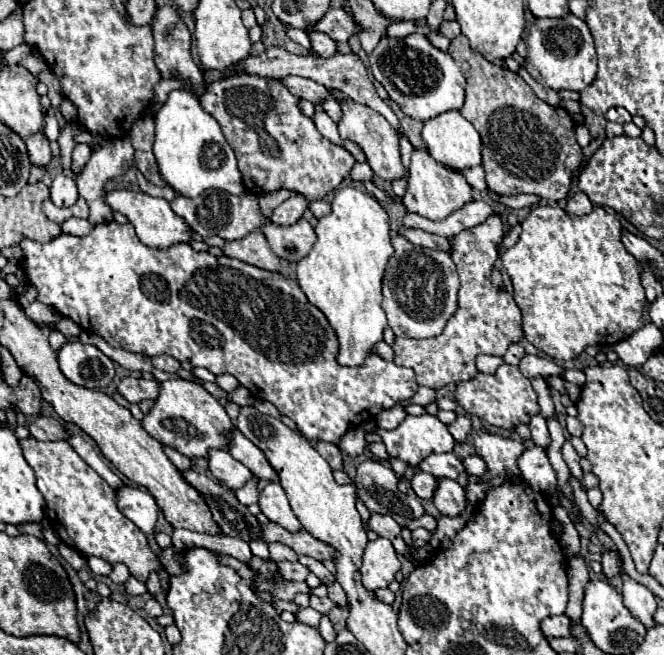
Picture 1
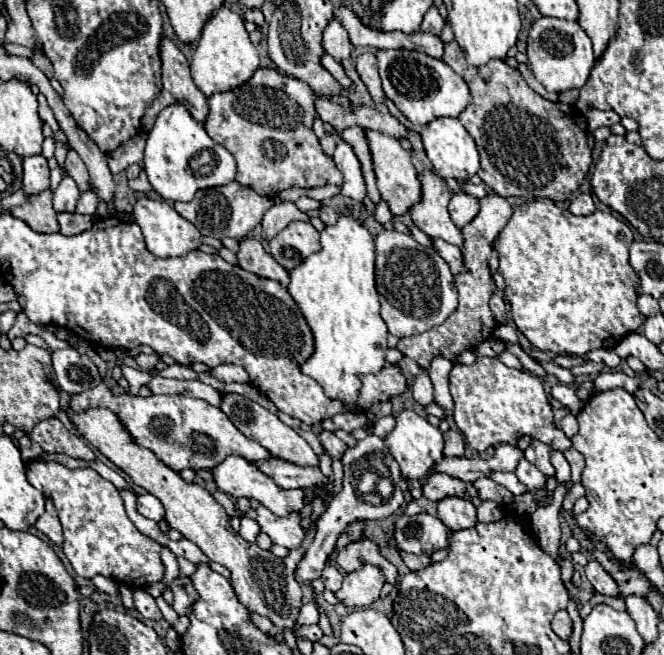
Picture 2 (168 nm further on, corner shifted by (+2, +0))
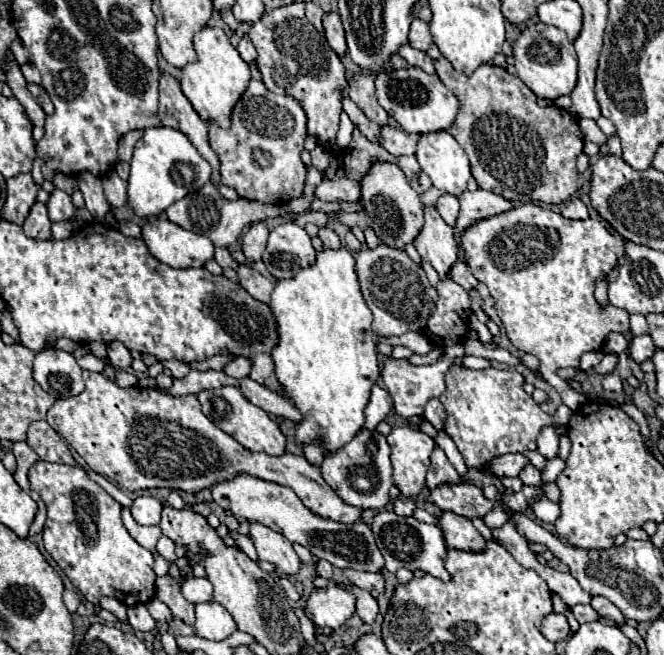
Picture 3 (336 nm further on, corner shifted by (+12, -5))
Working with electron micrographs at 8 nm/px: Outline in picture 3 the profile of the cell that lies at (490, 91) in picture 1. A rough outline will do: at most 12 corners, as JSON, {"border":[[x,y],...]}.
{"border":[[500,66],[436,74],[478,188],[562,204],[578,120]]}

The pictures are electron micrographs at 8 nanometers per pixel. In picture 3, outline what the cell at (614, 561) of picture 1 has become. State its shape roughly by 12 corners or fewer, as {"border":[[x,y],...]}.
{"border":[[592,596],[592,606],[600,616],[618,624],[624,622],[620,612],[608,598]]}

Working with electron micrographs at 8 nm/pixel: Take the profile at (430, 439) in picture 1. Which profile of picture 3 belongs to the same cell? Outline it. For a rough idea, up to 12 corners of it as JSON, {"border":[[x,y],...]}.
{"border":[[392,428],[394,484],[404,496],[426,486],[434,440],[418,428]]}

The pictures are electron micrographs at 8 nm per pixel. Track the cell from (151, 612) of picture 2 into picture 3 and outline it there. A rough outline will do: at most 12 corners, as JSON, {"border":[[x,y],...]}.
{"border":[[144,604],[128,606],[128,622],[134,630],[148,632],[156,620]]}

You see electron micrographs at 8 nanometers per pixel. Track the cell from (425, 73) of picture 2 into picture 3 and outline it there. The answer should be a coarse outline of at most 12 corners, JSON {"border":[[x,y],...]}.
{"border":[[422,68],[376,74],[380,106],[404,132],[448,130],[458,98]]}

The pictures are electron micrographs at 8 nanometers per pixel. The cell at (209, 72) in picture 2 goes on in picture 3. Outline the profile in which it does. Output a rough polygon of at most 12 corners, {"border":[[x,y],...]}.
{"border":[[222,28],[194,36],[180,86],[202,120],[230,126],[250,66]]}

